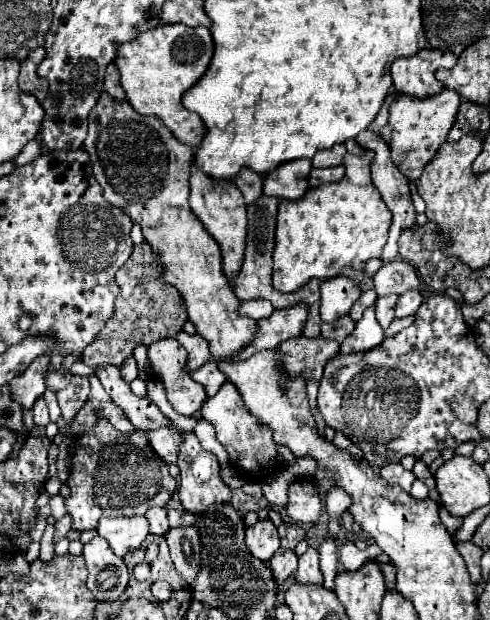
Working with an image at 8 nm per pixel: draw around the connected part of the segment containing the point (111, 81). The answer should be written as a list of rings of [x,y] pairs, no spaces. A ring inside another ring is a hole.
[[[110,63],[108,69],[106,69],[104,89],[106,89],[112,97],[116,97],[116,99],[124,99],[124,97],[126,97],[126,95],[124,95],[124,89],[122,89],[122,85],[120,85],[120,71],[118,71],[116,63]]]

